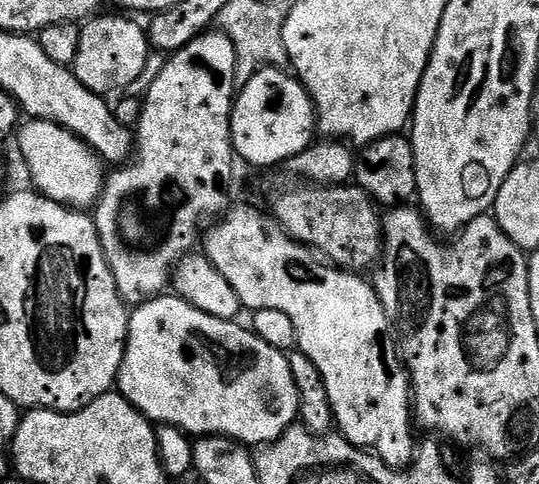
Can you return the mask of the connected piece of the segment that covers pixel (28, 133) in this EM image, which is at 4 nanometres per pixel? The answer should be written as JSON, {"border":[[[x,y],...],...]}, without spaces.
{"border":[[[39,118],[23,121],[17,138],[18,150],[26,161],[26,170],[34,181],[33,189],[37,193],[71,208],[90,208],[97,203],[104,185],[104,163],[81,138],[55,122]]]}

